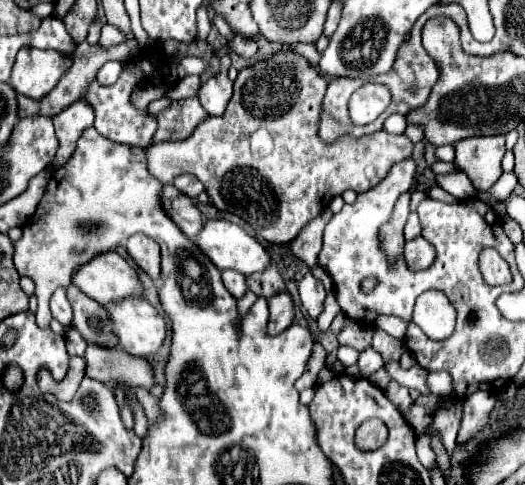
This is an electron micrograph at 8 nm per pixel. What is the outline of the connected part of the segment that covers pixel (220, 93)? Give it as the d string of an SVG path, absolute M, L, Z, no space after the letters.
M223 57L219 73L211 81L207 81L199 87L199 101L209 115L221 115L231 99L233 83L227 77L229 65L231 65L231 59Z

